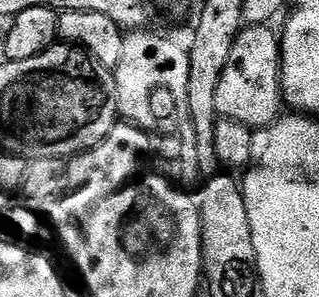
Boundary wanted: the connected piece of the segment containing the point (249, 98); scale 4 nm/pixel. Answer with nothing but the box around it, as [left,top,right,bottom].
[216,24,283,130]

